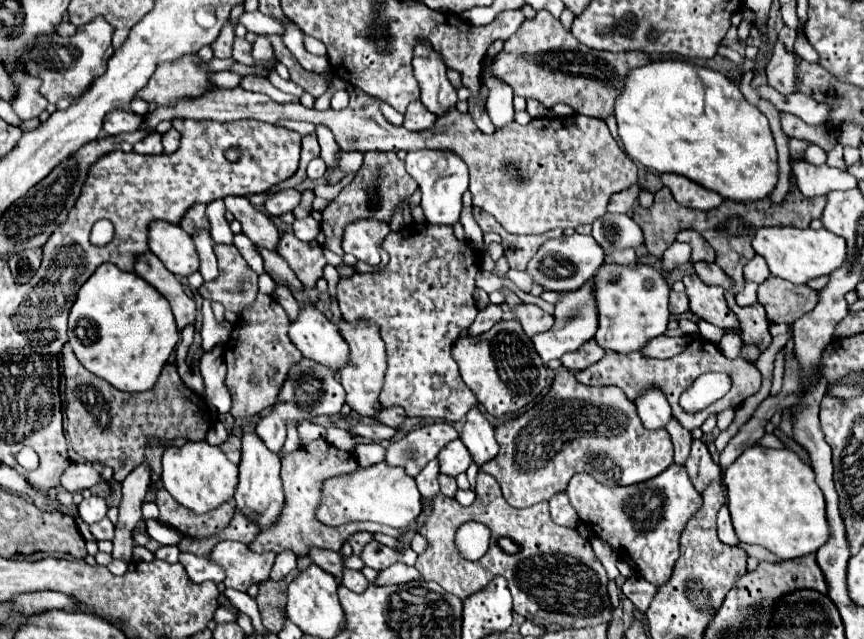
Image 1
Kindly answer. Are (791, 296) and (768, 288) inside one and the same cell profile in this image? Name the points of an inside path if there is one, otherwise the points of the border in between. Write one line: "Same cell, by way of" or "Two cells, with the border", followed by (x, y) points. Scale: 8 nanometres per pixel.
Same cell, by way of (780, 292)

